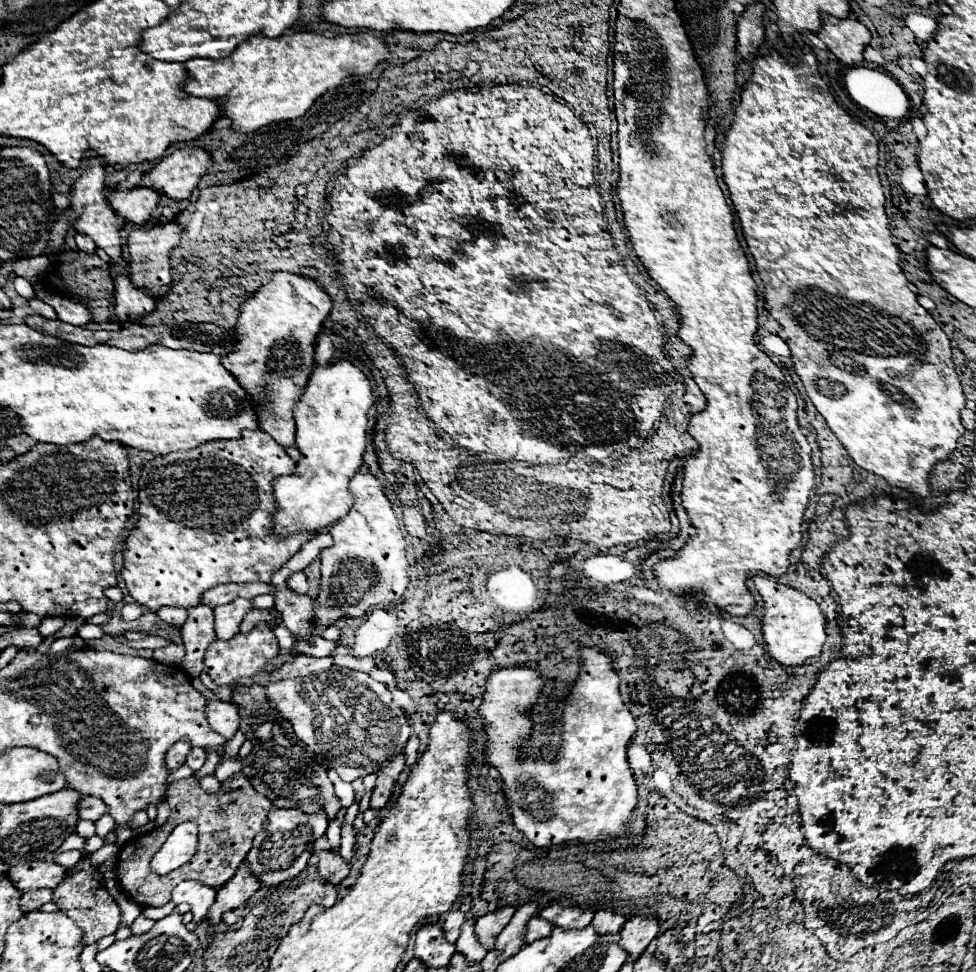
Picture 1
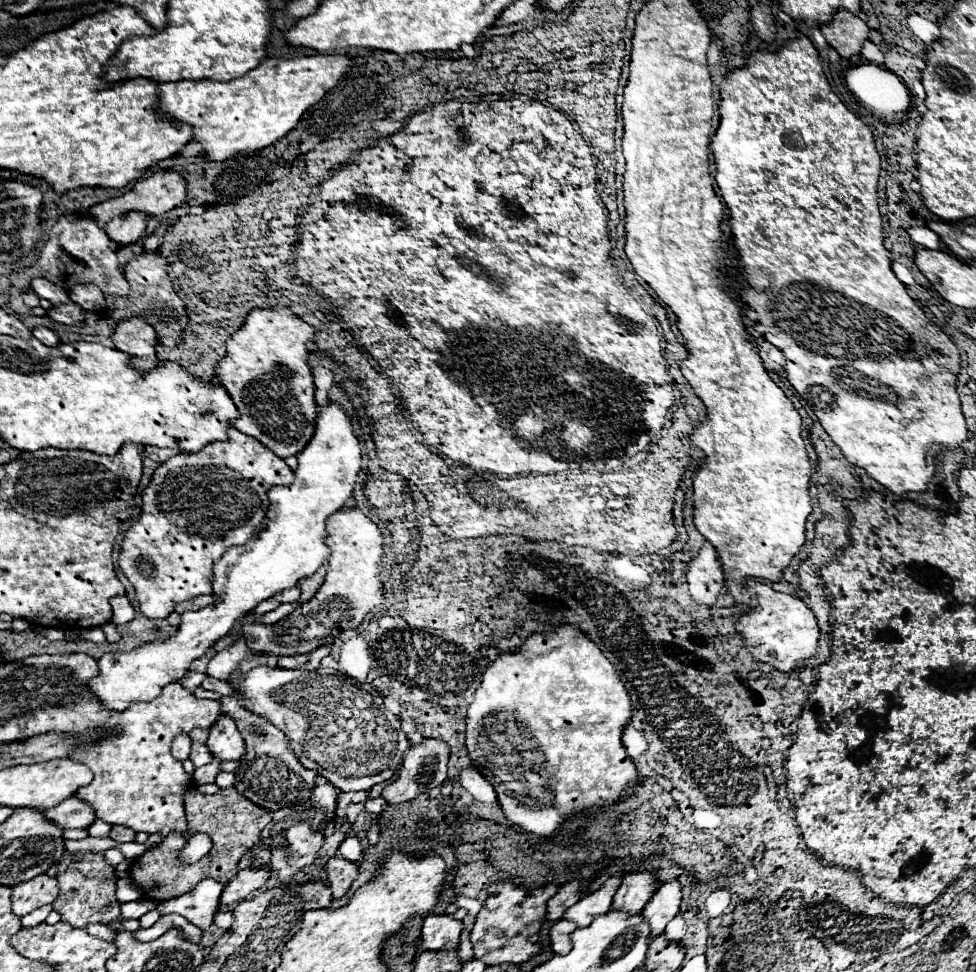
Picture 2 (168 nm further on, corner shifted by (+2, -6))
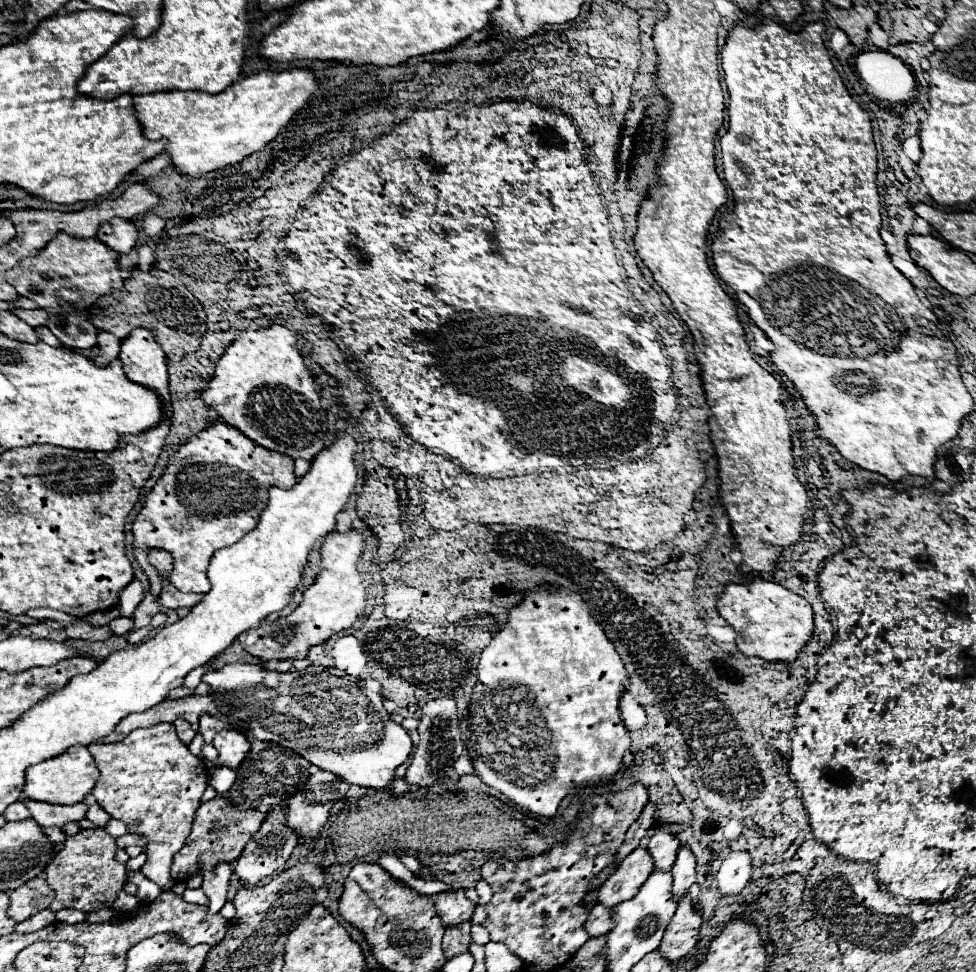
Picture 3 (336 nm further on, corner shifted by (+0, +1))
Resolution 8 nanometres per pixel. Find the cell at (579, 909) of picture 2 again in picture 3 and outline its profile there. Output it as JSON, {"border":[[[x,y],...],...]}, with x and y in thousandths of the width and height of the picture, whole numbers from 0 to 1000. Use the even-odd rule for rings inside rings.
{"border":[[[651,872],[614,914],[614,930],[630,932],[634,928],[644,926],[647,922],[651,922],[651,918],[655,918],[667,897],[669,885],[663,872]]]}

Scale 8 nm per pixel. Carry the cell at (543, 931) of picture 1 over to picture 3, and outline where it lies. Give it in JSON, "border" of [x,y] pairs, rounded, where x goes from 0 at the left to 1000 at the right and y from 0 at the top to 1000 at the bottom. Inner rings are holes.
{"border":[[[612,930],[606,934],[603,938],[603,947],[599,949],[599,957],[606,961],[606,963],[616,963],[616,961],[622,961],[626,957],[626,938],[630,934],[624,934],[624,932],[618,932],[618,930]]]}

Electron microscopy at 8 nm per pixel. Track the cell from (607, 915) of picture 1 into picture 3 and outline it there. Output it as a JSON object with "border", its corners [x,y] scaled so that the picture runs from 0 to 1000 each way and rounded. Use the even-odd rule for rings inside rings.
{"border":[[[683,854],[667,856],[663,872],[671,887],[671,895],[685,895],[694,883],[696,870],[698,870],[698,866],[694,864],[694,860],[690,856],[683,856]]]}

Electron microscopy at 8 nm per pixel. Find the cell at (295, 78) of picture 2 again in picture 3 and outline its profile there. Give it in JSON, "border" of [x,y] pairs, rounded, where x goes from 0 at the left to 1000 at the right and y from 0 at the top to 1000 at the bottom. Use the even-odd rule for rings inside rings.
{"border":[[[269,72],[237,86],[226,97],[161,95],[138,99],[136,111],[153,144],[171,144],[169,156],[179,175],[185,181],[202,185],[212,177],[243,169],[259,156],[269,154],[323,93],[325,82],[319,72]]]}

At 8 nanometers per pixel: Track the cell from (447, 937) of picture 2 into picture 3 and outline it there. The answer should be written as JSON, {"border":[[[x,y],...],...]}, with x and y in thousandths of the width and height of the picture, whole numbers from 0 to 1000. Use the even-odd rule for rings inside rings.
{"border":[[[458,916],[446,924],[448,938],[458,953],[468,953],[485,942],[487,930],[472,916]]]}

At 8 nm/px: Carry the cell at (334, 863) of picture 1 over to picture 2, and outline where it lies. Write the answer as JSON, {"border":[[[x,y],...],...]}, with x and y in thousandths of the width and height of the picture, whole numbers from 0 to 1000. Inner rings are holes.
{"border":[[[341,880],[335,886],[335,904],[337,904],[337,913],[341,917],[341,923],[347,925],[356,919],[356,915],[360,913],[362,904],[366,902],[366,890],[360,886],[353,886],[347,880]]]}

